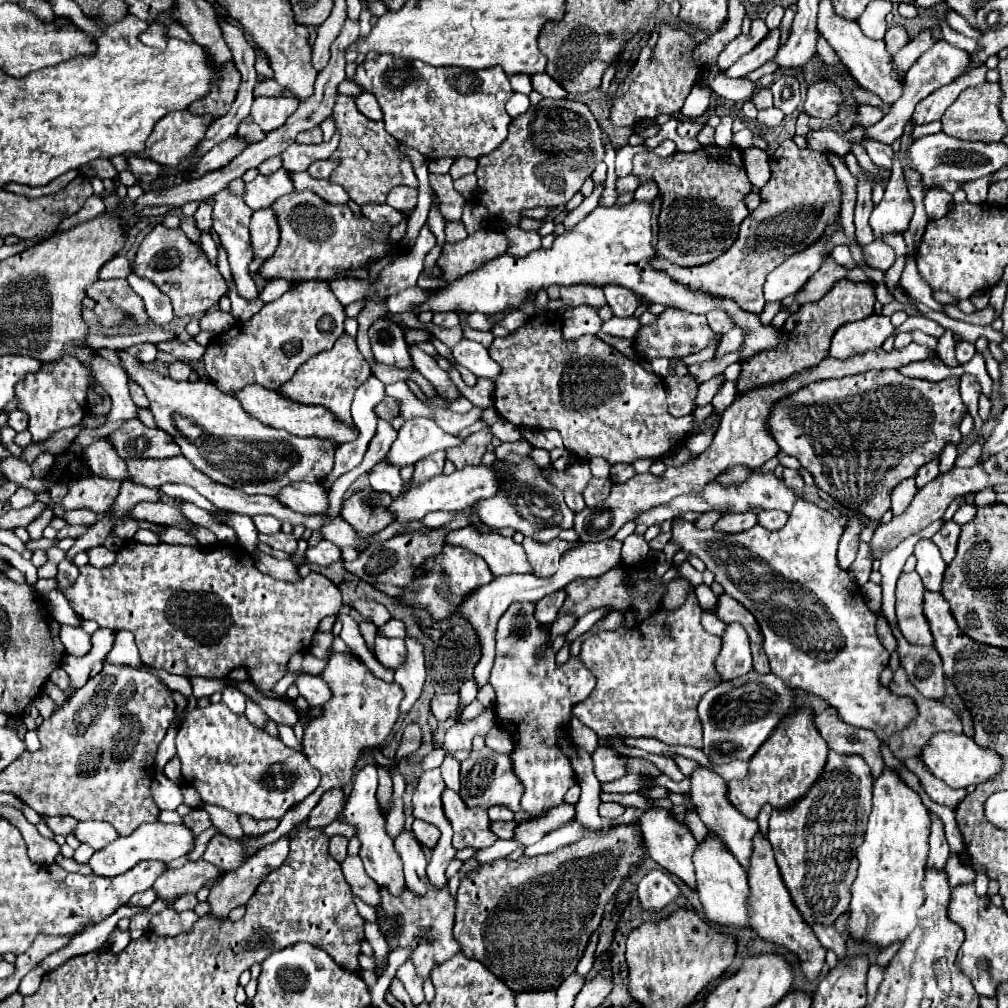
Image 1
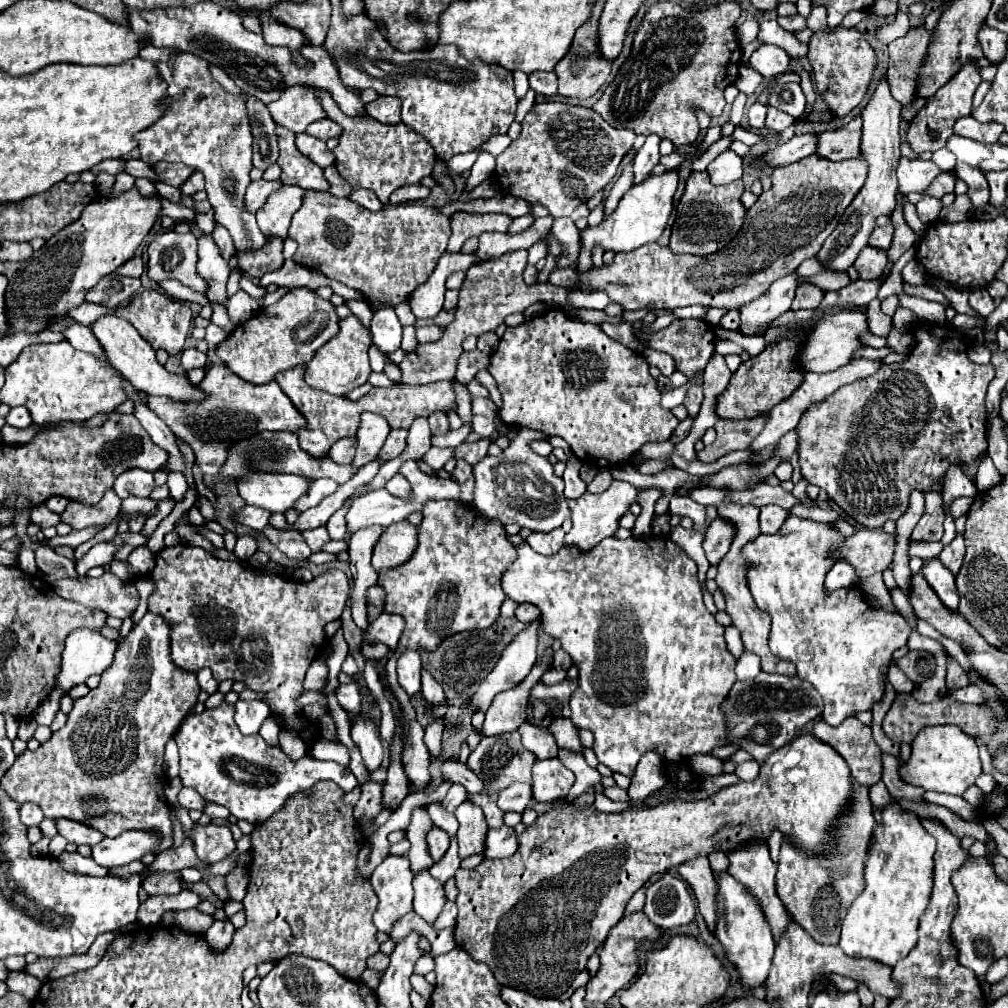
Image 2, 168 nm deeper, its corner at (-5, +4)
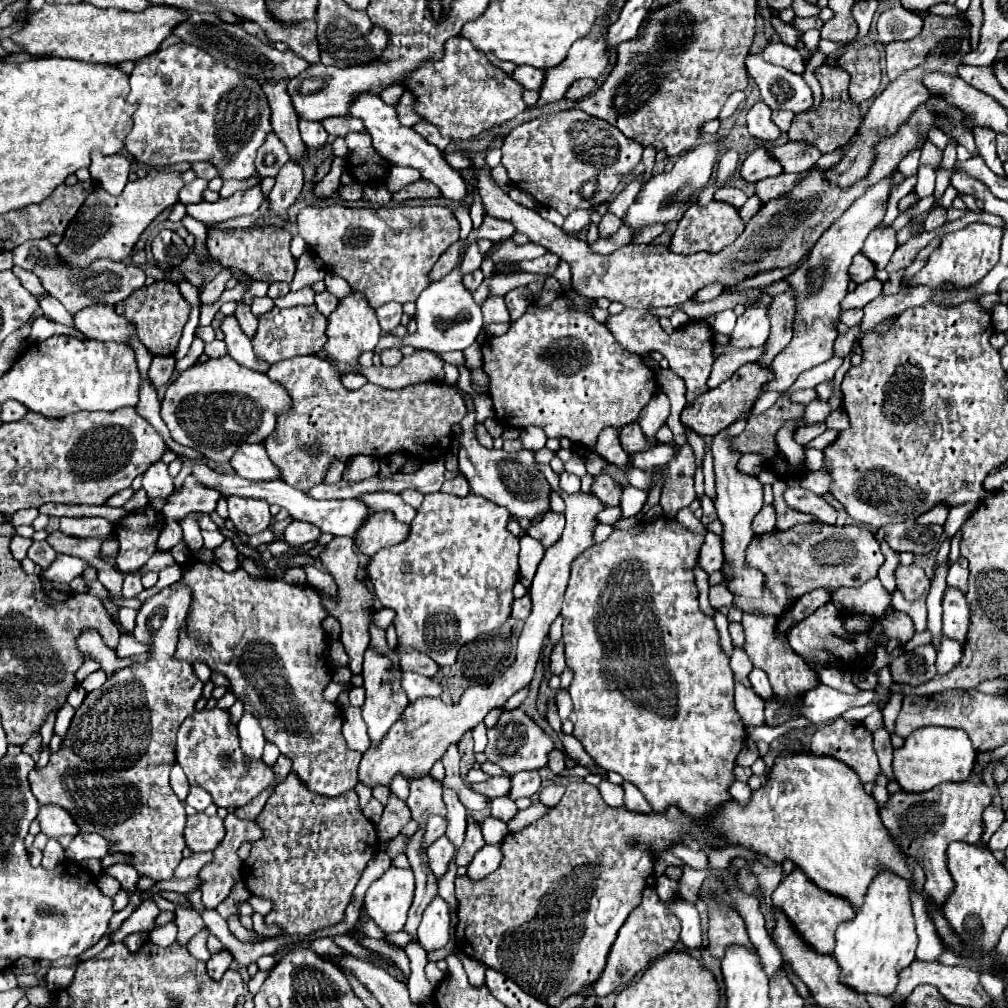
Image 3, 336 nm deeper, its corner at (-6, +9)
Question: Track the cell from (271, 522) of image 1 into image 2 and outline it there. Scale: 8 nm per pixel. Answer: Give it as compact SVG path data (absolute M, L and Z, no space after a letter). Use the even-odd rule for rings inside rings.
M244 506L242 510L236 512L236 520L238 520L240 524L250 526L250 528L262 530L264 526L268 526L270 514L272 514L272 512L262 510L262 508L258 508L258 506Z

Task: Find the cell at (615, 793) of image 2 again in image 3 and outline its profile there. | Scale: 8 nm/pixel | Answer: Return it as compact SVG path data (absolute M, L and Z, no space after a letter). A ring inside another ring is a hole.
M561 690L555 697L555 701L561 721L567 720L573 708L571 697L568 691Z

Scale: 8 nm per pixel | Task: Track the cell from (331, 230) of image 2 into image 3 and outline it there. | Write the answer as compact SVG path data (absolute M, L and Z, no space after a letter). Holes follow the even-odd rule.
M305 207L297 217L297 231L309 243L309 249L325 263L329 273L343 277L351 289L363 293L373 309L383 303L417 301L419 293L431 283L429 271L435 261L459 239L459 221L447 207L379 207L379 209L349 209L349 207Z

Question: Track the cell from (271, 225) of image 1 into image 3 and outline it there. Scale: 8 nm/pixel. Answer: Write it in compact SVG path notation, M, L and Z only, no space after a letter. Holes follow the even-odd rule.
M289 161L279 175L275 177L275 187L269 193L269 203L273 213L279 213L283 219L287 219L287 209L295 203L303 189L303 167L297 161Z

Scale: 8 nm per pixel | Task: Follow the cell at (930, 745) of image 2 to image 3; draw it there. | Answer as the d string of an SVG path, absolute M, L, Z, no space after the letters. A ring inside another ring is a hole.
M923 727L911 733L901 749L895 749L891 767L903 791L923 793L945 781L965 781L971 775L975 761L977 761L977 753L967 733L963 733L961 729Z

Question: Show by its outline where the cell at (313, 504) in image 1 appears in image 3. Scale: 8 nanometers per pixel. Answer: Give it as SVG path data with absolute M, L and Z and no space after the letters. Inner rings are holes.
M251 443L251 445L239 445L235 455L231 457L231 467L237 475L251 479L251 481L273 481L279 479L279 469L271 463L267 457L263 443Z

